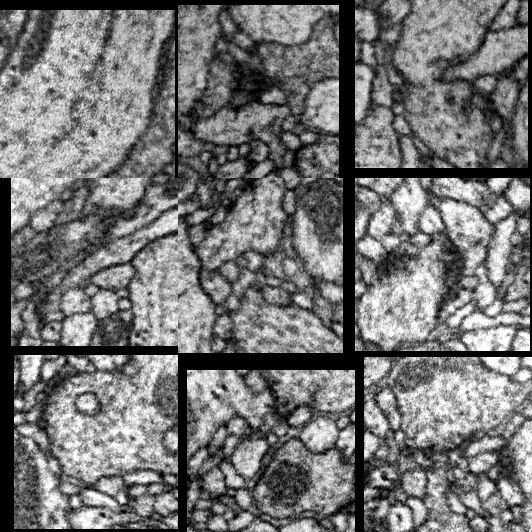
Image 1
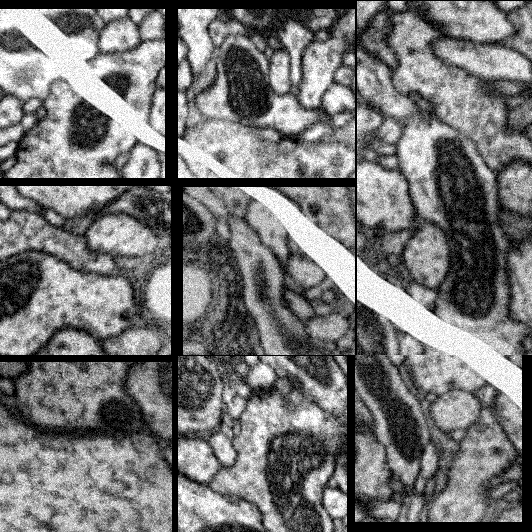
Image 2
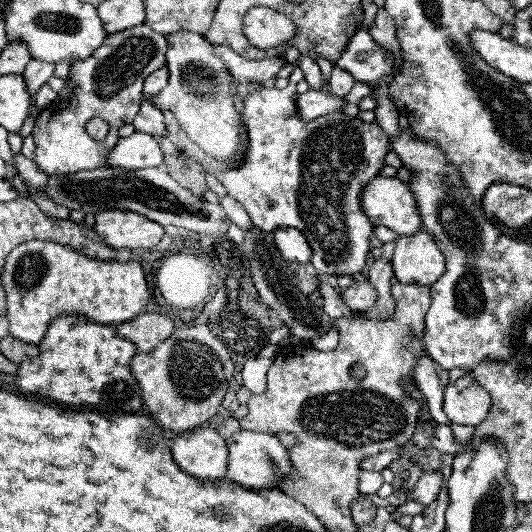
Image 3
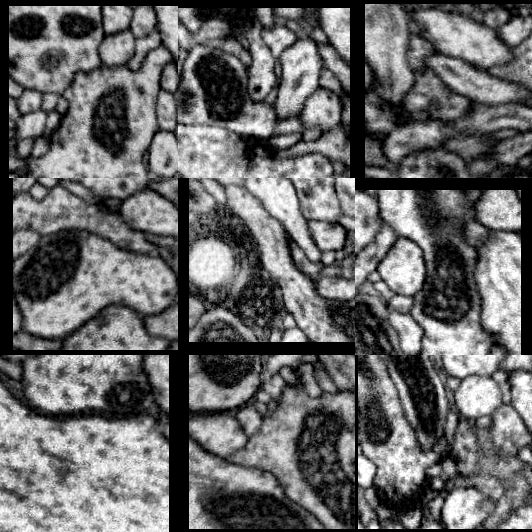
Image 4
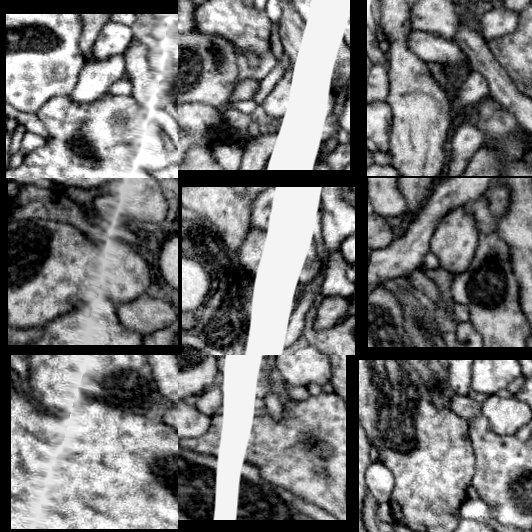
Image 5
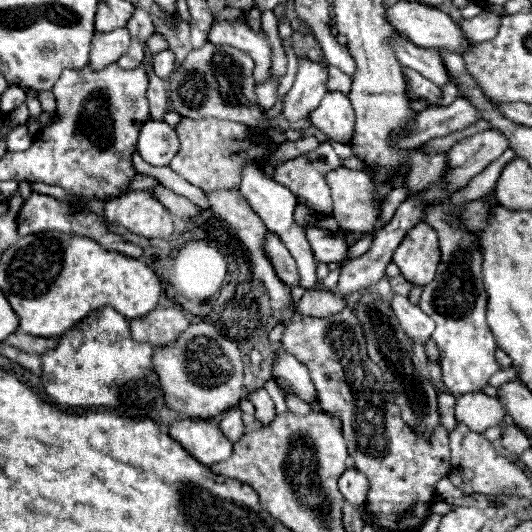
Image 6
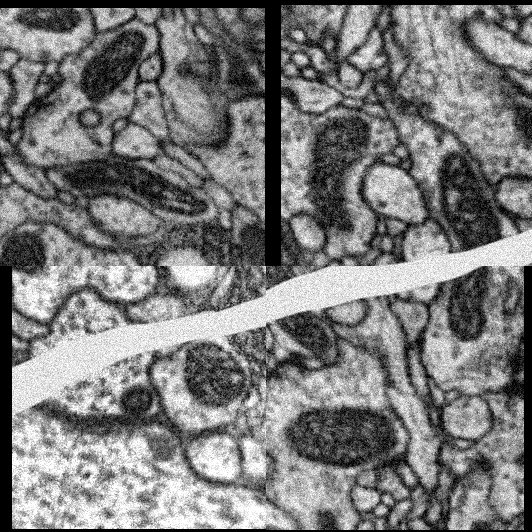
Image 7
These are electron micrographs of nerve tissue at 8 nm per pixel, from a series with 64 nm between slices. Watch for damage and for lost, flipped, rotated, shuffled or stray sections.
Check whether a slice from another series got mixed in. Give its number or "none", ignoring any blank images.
1

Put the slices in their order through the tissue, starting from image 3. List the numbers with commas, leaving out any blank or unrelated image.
3, 7, 2, 4, 6, 5

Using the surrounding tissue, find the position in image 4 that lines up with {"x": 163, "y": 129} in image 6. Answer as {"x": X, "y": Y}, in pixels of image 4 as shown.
{"x": 171, "y": 138}

